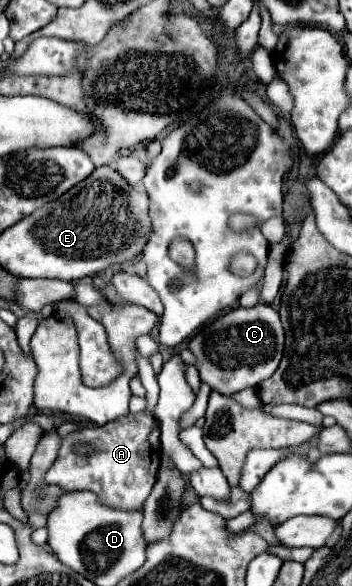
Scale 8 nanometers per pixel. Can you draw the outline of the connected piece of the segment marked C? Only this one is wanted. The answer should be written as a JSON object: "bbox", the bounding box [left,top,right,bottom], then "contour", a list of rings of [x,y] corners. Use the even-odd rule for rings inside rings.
{"bbox":[187,302,285,394],"contour":[[[259,302],[253,308],[235,308],[201,328],[189,340],[187,348],[195,354],[195,366],[201,382],[209,384],[211,390],[231,394],[243,388],[253,388],[269,378],[281,362],[283,342],[285,334],[279,314],[269,304]]]}

